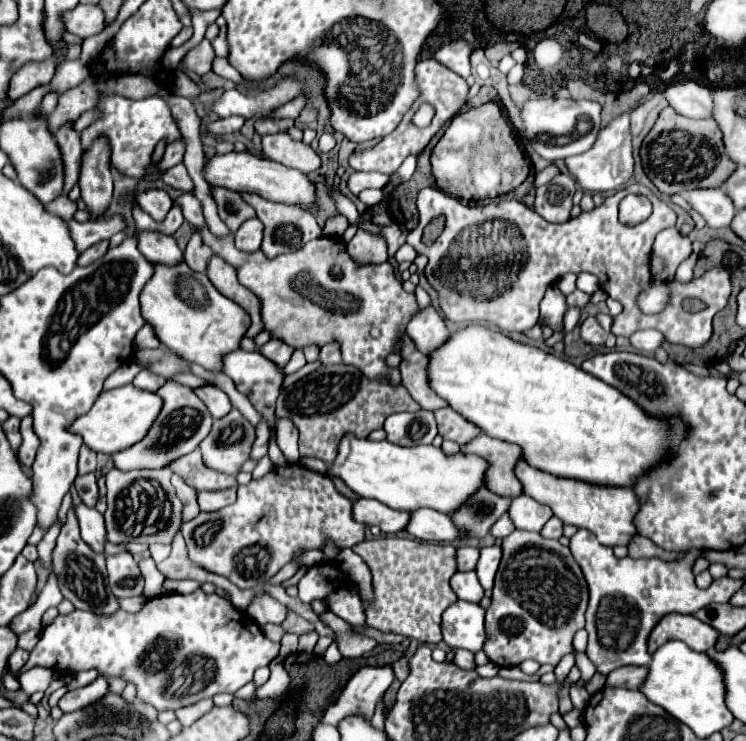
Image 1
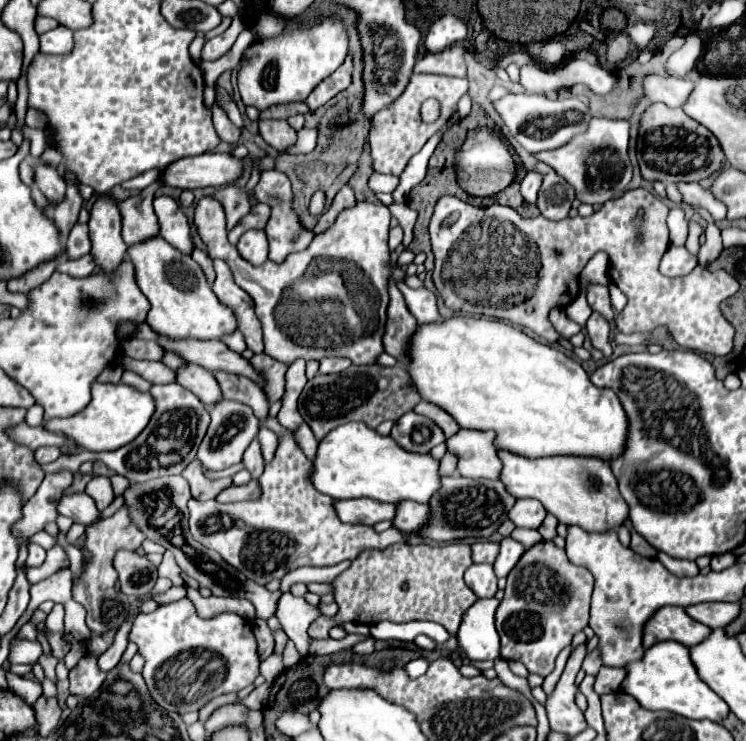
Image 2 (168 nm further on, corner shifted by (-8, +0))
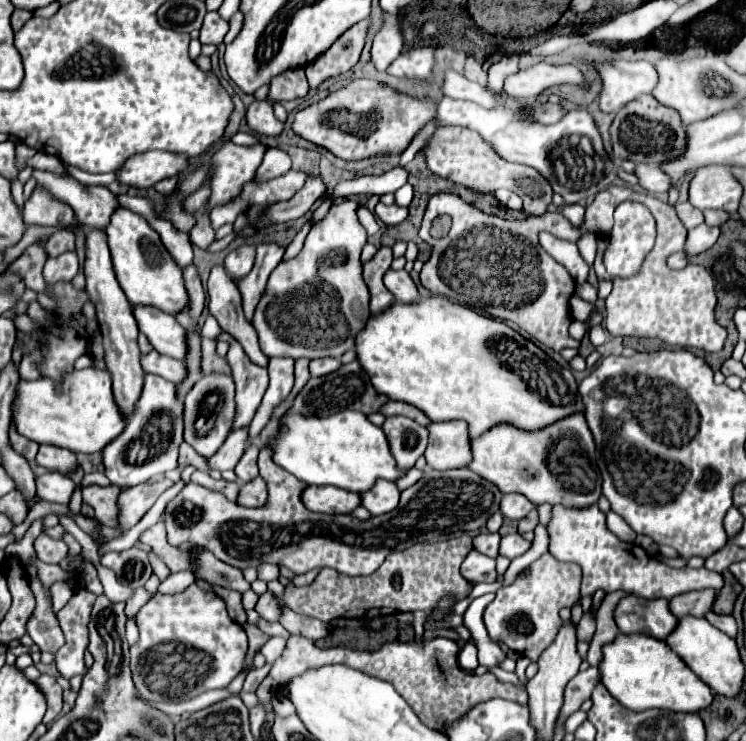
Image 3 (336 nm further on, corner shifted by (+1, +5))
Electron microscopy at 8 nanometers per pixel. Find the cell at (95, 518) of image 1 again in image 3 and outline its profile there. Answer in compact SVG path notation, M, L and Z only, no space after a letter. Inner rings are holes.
M46 472L36 478L36 494L48 502L68 504L74 492L74 486L76 484L70 478L56 474L56 472Z

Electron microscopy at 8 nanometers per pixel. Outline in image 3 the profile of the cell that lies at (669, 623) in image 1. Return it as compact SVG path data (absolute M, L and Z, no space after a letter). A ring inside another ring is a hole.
M638 596L622 598L614 608L614 620L622 634L640 632L658 640L666 640L678 624L678 618L668 610L666 598L646 600Z

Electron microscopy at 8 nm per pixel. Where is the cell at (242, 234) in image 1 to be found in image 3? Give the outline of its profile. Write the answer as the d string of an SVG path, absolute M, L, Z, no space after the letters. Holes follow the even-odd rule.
M240 246L234 252L230 252L224 260L224 268L228 272L228 276L238 282L242 280L254 266L254 258L256 258L256 248L254 246Z

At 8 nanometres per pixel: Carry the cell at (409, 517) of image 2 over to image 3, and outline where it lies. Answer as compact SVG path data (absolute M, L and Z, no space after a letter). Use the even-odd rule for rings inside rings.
M376 480L376 484L370 490L360 494L362 506L372 516L380 516L394 510L398 506L398 498L400 498L400 490L396 488L394 482L388 480Z

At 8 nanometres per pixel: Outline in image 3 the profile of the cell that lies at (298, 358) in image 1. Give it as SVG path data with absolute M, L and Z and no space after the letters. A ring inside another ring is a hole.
M272 358L268 364L270 372L270 386L264 394L264 400L254 416L254 420L248 426L248 444L258 438L262 428L272 418L274 408L290 394L294 384L294 360L292 358Z

